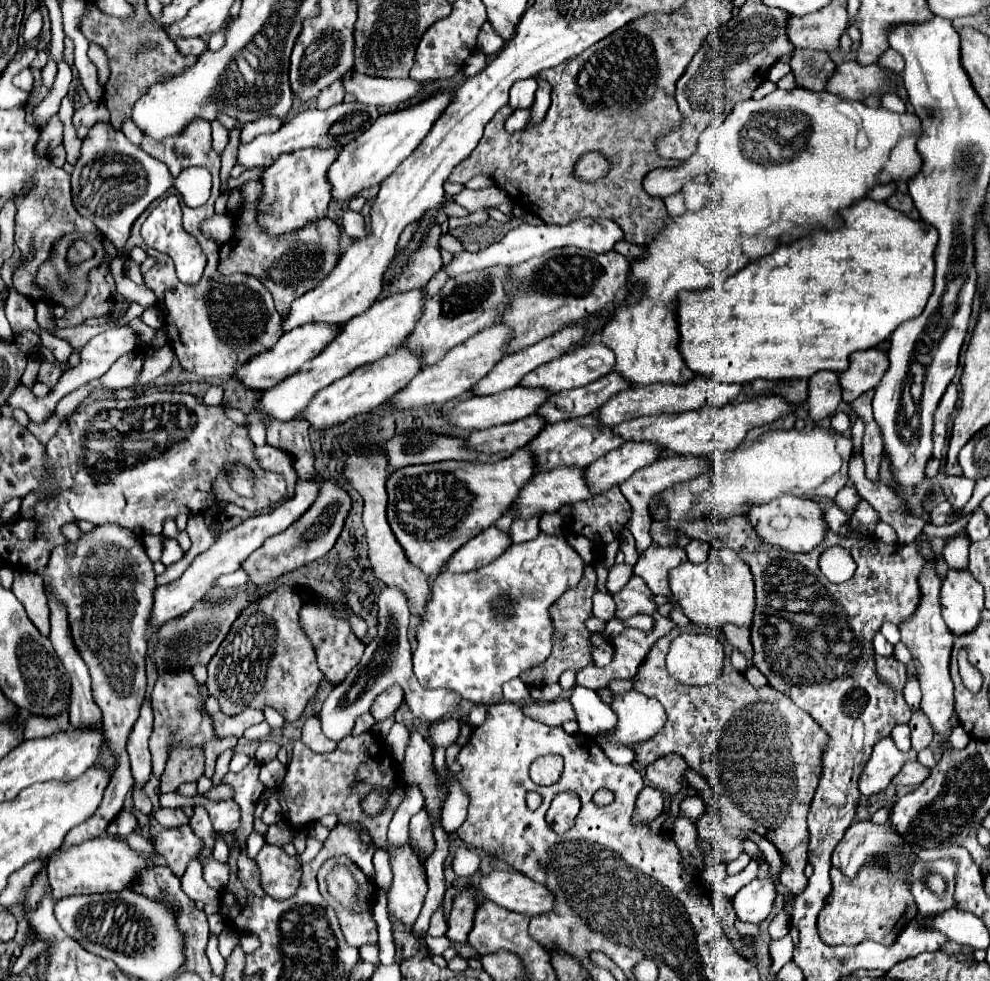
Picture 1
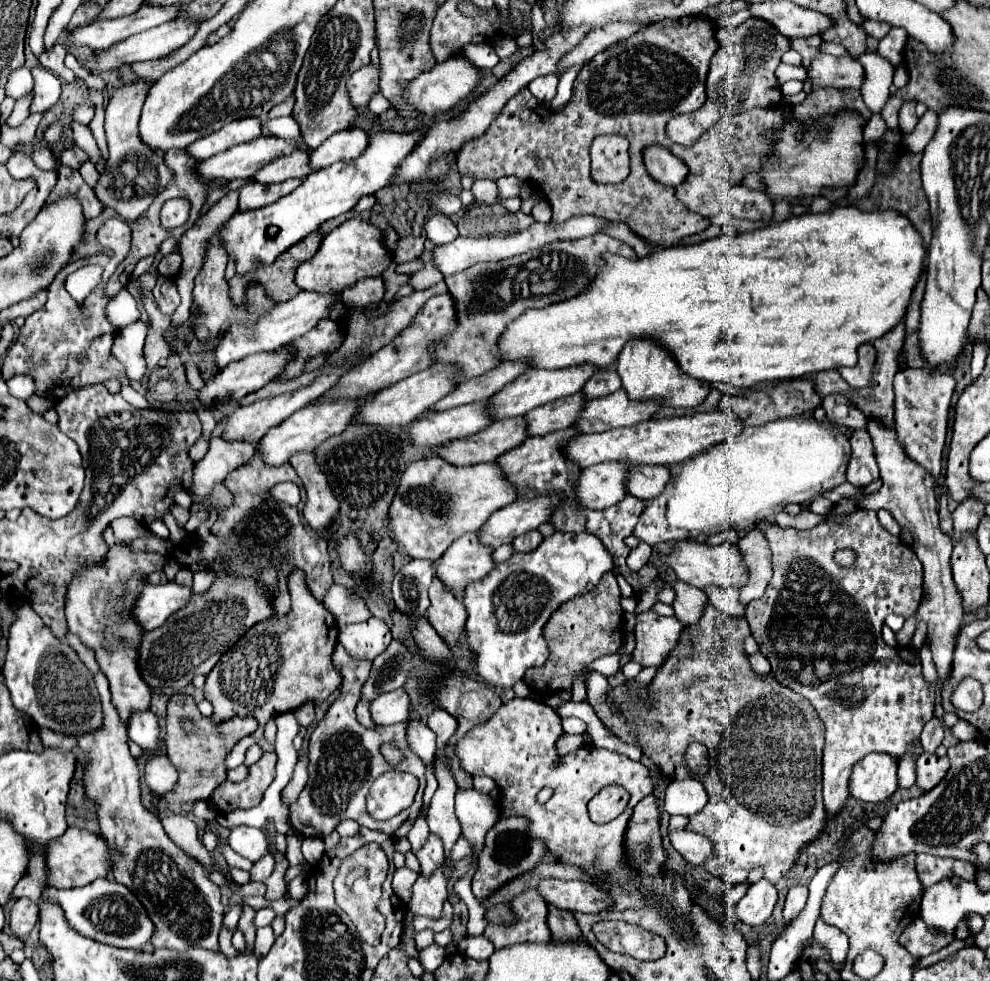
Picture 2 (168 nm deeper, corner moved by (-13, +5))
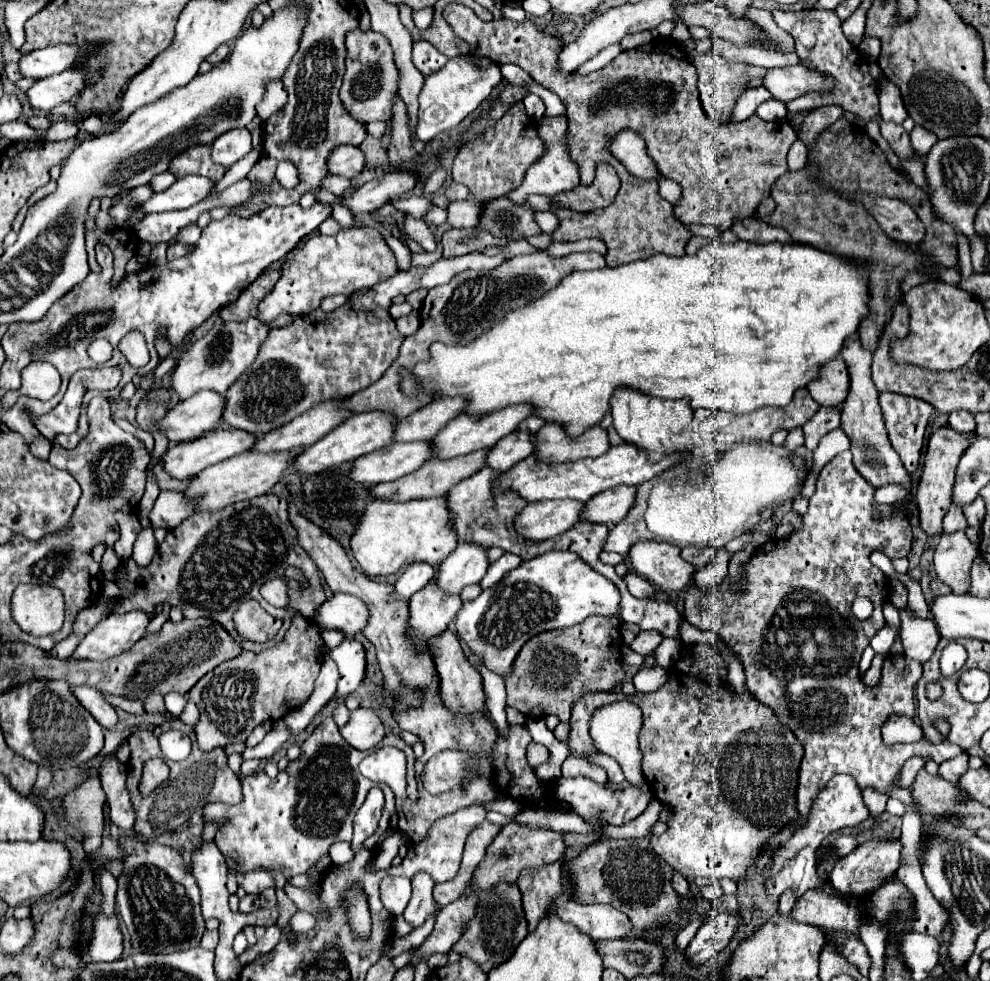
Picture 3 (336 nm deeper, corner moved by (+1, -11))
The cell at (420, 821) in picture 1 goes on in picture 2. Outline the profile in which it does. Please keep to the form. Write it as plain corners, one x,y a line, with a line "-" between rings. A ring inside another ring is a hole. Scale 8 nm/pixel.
430,834
430,838
428,838
426,844
422,846
422,850
418,850
416,858
418,858
418,862
420,862
420,874
422,874
422,876
434,874
434,870
438,870
438,868
444,864
442,840
438,840
438,836

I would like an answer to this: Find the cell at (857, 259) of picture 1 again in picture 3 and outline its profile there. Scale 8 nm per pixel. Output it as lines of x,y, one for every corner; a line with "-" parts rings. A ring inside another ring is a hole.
738,240
738,242
734,242
734,244
706,244
706,246
702,246
702,248
698,250
698,254
694,254
694,256
672,258
672,256
666,256
666,254
656,254
656,256
652,256
652,258
648,258
648,260
636,260
636,262
630,262
630,264
624,264
624,266
618,266
618,268
608,268
608,266
606,266
606,268
590,270
590,272
572,272
570,276
566,276
566,278
558,284
558,288
554,288
552,292
548,292
548,294
542,296
540,300
536,300
536,302
532,302
532,304
526,304
524,308
518,308
518,310
506,314
506,320
504,320
502,324
492,326
492,328
490,328
484,336
480,336
476,342
472,342
472,344
468,344
468,346
460,346
460,344
454,344
454,346
432,344
432,346
430,346
430,354
432,354
430,362
418,364
418,366
414,368
414,374
422,380
424,388
430,390
430,392
434,392
436,396
456,396
456,394
464,396
464,398
468,400
466,414
486,414
486,412
500,410
500,408
504,408
504,406
508,406
508,404
530,402
530,404
536,408
536,414
538,414
538,416
546,418
548,422
558,422
558,424
566,426
568,434
574,436
574,438
580,436
588,426
594,426
594,424
598,424
598,422
602,420
602,416
610,410
608,400
610,400
610,396
612,396
612,392
614,392
616,386
630,386
630,388
634,388
634,390
640,390
640,392
644,392
644,394
648,394
648,396
658,396
658,398
688,398
688,400
690,400
690,406
692,406
694,410
696,410
696,408
708,408
708,410
724,410
724,412
732,412
732,414
746,414
746,412
752,412
752,410
762,408
762,406
784,406
784,404
788,404
788,402
792,400
796,388
804,388
806,384
810,384
812,380
816,380
816,376
820,376
820,368
822,368
828,360
834,360
834,358
840,354
840,350
844,348
844,344
846,344
852,336
858,334
862,320
866,320
866,318
872,314
872,310
870,310
870,306
868,306
868,302
870,302
870,284
868,284
868,278
866,278
868,274
866,274
866,272
868,272
868,266
866,266
866,264
858,264
856,260
840,260
840,256
832,256
832,252
820,252
818,248
812,248
810,244
802,244
802,242
748,244
748,242
742,242
742,240

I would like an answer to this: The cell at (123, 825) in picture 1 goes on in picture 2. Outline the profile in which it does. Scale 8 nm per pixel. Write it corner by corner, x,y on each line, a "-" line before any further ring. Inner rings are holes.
98,674
94,680
96,680
96,686
98,686
100,698
102,698
104,724
102,724
102,728
100,728
98,732
90,732
90,736
82,736
82,738
78,740
78,748
80,748
80,752
82,752
82,756
84,756
84,764
86,764
86,766
84,766
84,794
86,794
88,800
92,800
92,804
94,804
94,808
96,808
96,814
98,814
98,822
100,822
100,834
102,834
102,838
110,844
110,848
112,848
112,854
114,854
114,868
112,868
112,870
114,870
114,878
116,878
116,882
120,882
120,884
124,884
126,888
130,888
130,890
134,892
134,896
142,902
142,906
146,908
150,920
154,922
154,934
152,934
152,945
154,948
184,950
184,948
190,948
190,944
194,944
194,946
202,946
202,948
214,950
214,948
218,948
218,932
220,932
222,918
224,918
224,908
222,908
222,904
220,904
220,888
210,880
208,868
202,866
202,864
200,864
196,858
192,858
190,854
186,854
180,846
176,846
176,844
168,838
168,834
164,832
160,820
158,820
150,810
146,810
146,808
142,806
142,802
140,802
140,770
138,770
138,766
136,766
136,760
134,760
132,754
128,752
128,744
126,744
126,738
128,738
128,736
126,736
126,726
122,724
122,720
120,720
120,716
118,716
118,710
116,710
114,704
112,704
110,688
108,688
106,676
104,676
104,674

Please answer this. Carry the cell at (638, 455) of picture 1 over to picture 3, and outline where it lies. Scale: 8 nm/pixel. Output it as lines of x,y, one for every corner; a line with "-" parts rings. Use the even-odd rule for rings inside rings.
542,500
528,504
528,508
516,516
516,532
530,540
554,538
580,524
582,510
584,504
576,504
574,500

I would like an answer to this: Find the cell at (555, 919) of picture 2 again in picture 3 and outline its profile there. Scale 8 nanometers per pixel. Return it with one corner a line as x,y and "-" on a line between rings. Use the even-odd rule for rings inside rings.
560,862
522,872
518,888
522,892
522,908
528,920
528,930
534,932
540,918
548,916
548,912
552,912
552,904
556,904
564,894
560,882

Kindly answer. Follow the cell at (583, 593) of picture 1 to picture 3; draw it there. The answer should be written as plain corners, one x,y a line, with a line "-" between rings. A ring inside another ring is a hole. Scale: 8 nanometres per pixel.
588,616
588,620
560,630
548,630
524,644
512,676
506,678
508,706
528,718
556,714
562,722
570,718
572,704
588,692
608,692
622,682
620,666
620,620
616,616

